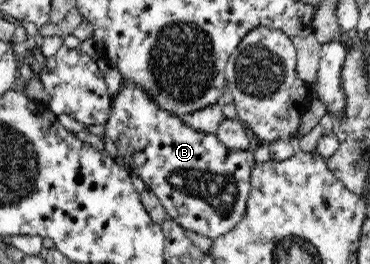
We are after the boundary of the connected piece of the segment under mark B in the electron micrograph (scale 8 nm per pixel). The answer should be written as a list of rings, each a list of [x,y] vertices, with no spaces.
[[[134,79],[121,80],[104,126],[104,152],[132,177],[142,178],[145,188],[160,199],[169,220],[212,240],[242,222],[252,192],[252,168],[257,164],[252,150],[229,148],[216,133],[192,129],[180,115],[162,109]]]

